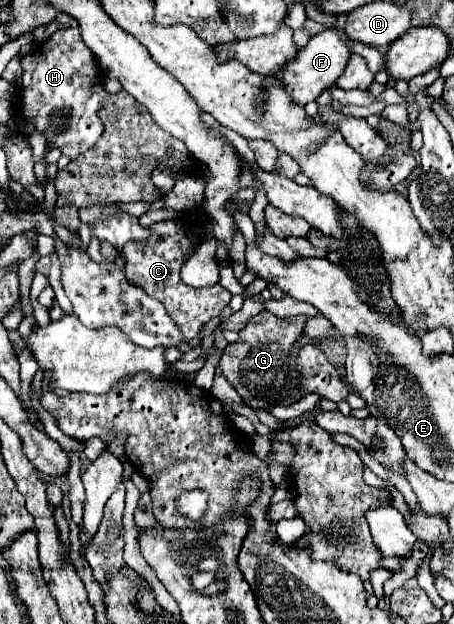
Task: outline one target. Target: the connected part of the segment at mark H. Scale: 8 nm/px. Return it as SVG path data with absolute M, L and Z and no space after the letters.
M58 29L34 53L22 57L22 67L22 85L26 85L26 91L20 93L22 107L18 115L34 121L36 131L46 135L48 145L62 149L70 159L88 151L104 131L96 113L100 103L108 99L108 91L104 89L92 51L82 43L80 29Z

